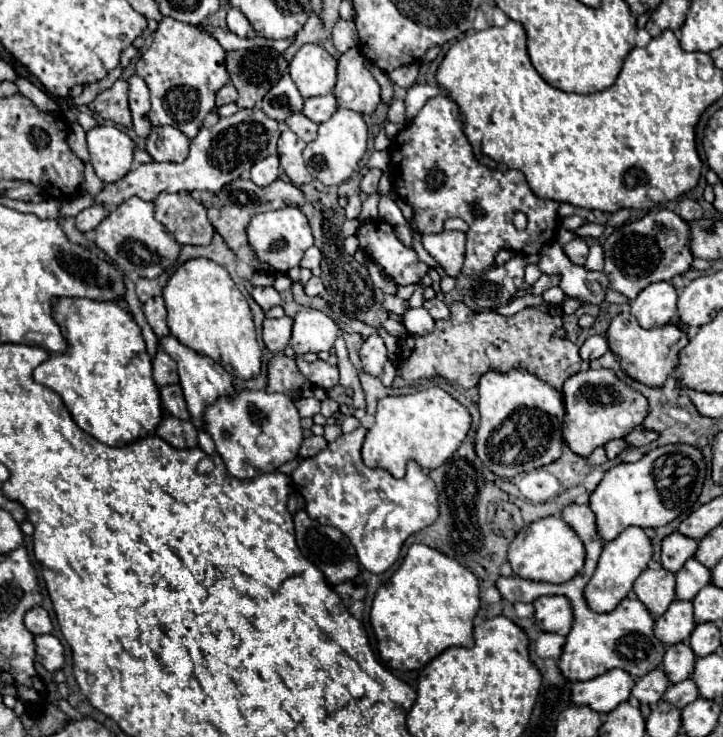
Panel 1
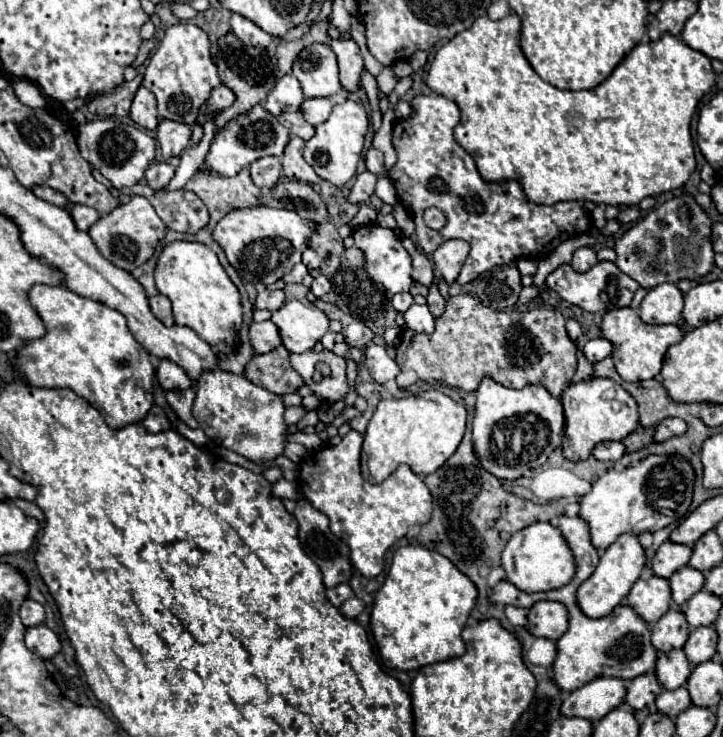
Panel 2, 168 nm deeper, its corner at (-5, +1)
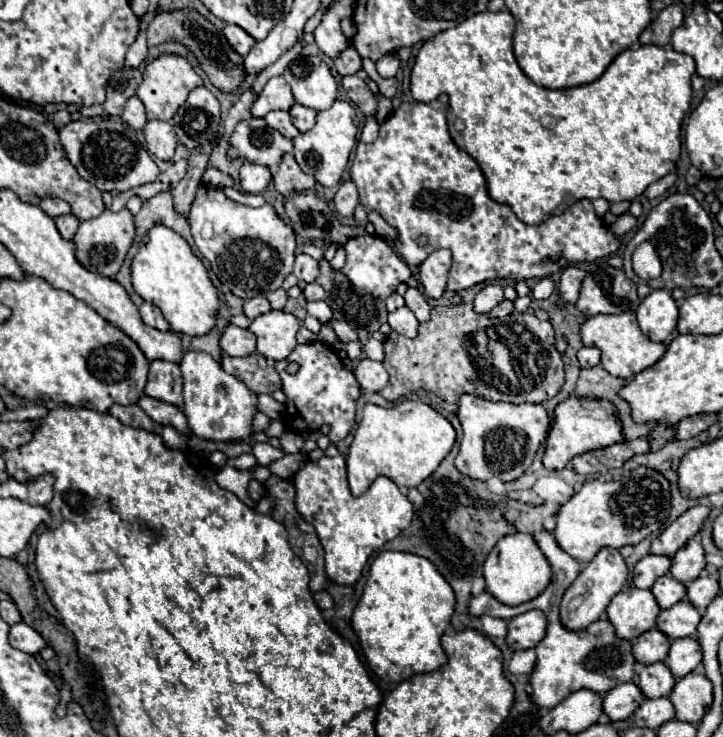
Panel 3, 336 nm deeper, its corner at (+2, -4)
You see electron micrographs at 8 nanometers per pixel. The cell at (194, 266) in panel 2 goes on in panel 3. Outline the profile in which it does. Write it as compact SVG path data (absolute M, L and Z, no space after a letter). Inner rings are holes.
M154 225L142 239L138 253L132 257L130 277L134 291L154 303L170 327L184 335L206 335L216 325L218 293L212 285L206 267L192 253L190 245L182 235L166 225Z

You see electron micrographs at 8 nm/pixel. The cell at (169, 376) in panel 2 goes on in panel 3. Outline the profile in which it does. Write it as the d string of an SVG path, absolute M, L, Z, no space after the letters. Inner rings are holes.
M164 359L150 361L148 383L144 387L144 393L152 399L158 399L158 401L164 401L164 403L170 403L182 409L184 401L182 401L178 363L164 361Z

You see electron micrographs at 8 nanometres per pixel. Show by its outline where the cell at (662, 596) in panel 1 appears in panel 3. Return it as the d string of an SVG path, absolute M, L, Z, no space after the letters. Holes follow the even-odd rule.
M626 587L606 607L608 621L620 639L636 639L656 627L660 607L648 589Z

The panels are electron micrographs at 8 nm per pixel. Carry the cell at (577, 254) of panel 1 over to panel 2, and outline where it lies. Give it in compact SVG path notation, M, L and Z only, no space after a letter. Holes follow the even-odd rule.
M583 246L579 248L575 254L573 254L573 260L571 260L571 266L577 270L577 272L587 272L589 268L593 268L597 264L597 254L593 248L589 246Z

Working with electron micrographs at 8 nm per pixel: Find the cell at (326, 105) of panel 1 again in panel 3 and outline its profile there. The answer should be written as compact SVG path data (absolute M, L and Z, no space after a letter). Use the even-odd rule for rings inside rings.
M296 103L288 113L290 113L290 117L292 117L298 131L308 131L316 123L316 111L310 109L310 107L304 107L300 103Z

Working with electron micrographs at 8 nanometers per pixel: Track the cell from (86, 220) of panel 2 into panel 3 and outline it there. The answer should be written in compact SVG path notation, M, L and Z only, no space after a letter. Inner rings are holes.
M62 215L62 217L56 217L54 223L64 239L72 239L72 235L76 233L76 227L80 225L80 219L76 219L74 215Z

